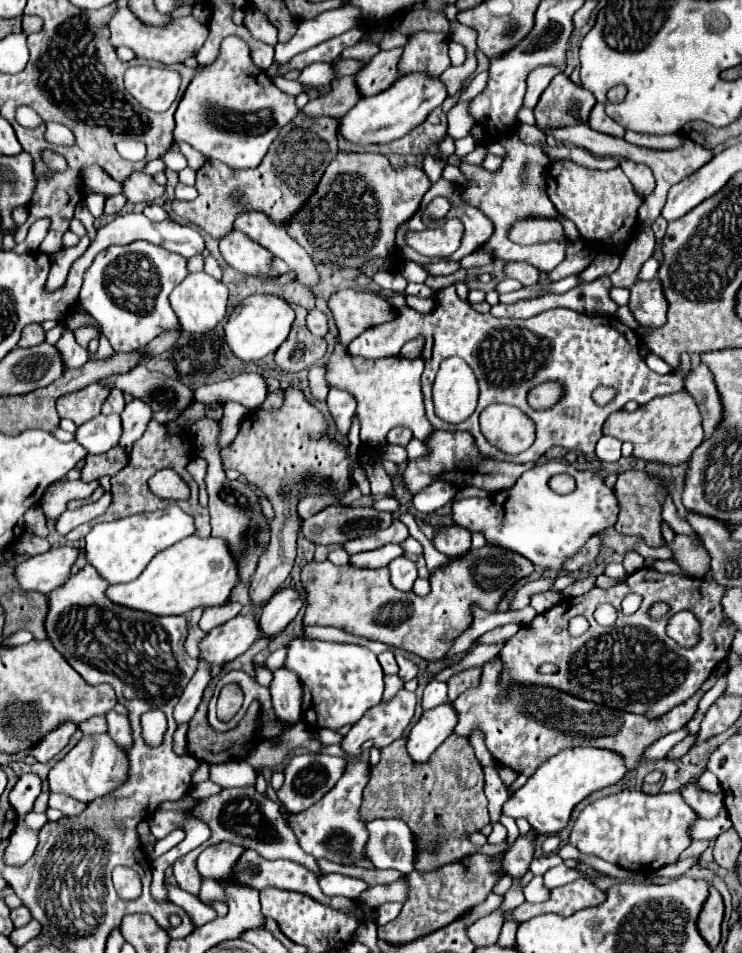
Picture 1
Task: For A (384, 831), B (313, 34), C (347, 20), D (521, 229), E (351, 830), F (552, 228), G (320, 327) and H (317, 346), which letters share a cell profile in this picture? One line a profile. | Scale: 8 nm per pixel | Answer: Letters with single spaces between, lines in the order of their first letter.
A
B C
D F
E
G
H

